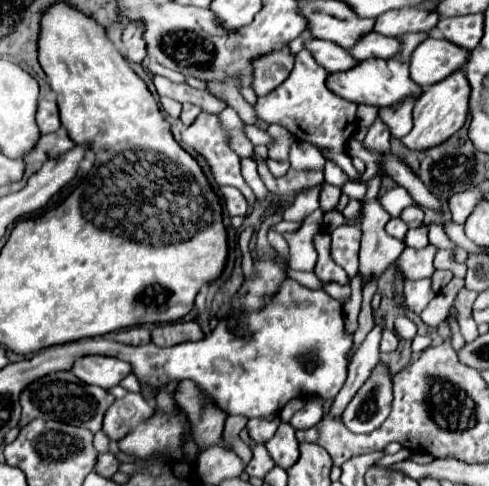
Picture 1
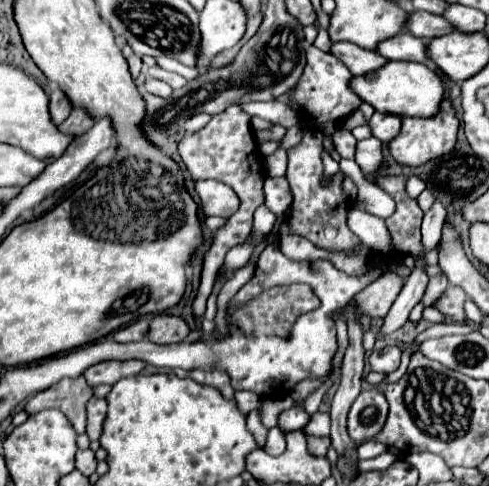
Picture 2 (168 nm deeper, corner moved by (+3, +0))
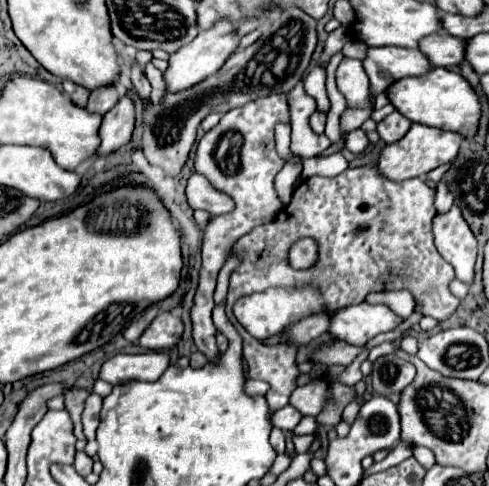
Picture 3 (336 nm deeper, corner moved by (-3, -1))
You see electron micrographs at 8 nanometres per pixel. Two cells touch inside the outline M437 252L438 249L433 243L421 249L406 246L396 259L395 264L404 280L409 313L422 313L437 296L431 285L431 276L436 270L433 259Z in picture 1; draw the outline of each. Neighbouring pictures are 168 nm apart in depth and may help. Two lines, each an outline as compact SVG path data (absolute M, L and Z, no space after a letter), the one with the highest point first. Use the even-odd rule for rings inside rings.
M429 243L425 248L421 249L406 246L398 259L396 259L395 264L403 279L431 278L436 270L433 266L433 259L435 259L437 252L438 249L433 243Z
M404 278L403 280L409 313L422 313L437 296L431 285L431 278L419 280Z

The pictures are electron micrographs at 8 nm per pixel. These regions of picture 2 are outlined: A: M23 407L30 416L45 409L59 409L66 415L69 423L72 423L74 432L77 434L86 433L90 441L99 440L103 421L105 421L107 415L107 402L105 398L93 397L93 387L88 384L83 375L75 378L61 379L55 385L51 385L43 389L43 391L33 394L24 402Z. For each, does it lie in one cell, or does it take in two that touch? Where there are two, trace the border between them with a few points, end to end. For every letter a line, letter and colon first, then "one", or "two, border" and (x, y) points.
A: two, border (92, 397), (85, 403), (85, 432)

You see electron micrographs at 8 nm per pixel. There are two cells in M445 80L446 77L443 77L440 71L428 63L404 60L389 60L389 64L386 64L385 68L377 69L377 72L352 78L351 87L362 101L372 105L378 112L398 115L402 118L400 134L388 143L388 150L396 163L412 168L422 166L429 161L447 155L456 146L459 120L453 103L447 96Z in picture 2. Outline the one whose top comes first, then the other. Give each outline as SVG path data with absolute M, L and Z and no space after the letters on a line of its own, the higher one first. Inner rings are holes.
M389 60L389 64L377 69L377 72L354 76L351 87L362 101L372 105L378 112L398 115L400 118L432 118L437 117L442 102L448 98L445 80L446 77L428 63Z
M449 97L442 102L437 117L405 117L402 118L401 131L397 137L394 137L388 143L388 150L396 163L408 166L418 167L429 163L434 159L447 155L453 151L457 142L457 132L459 131L459 120Z

